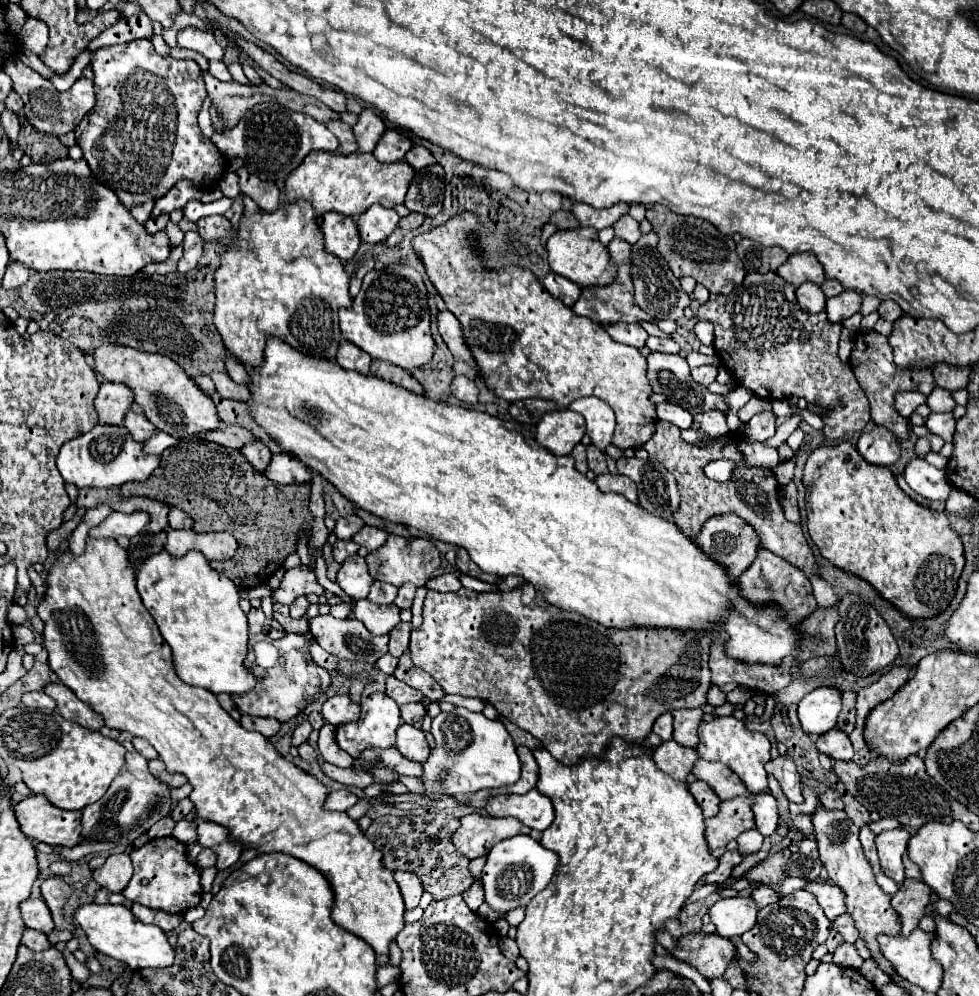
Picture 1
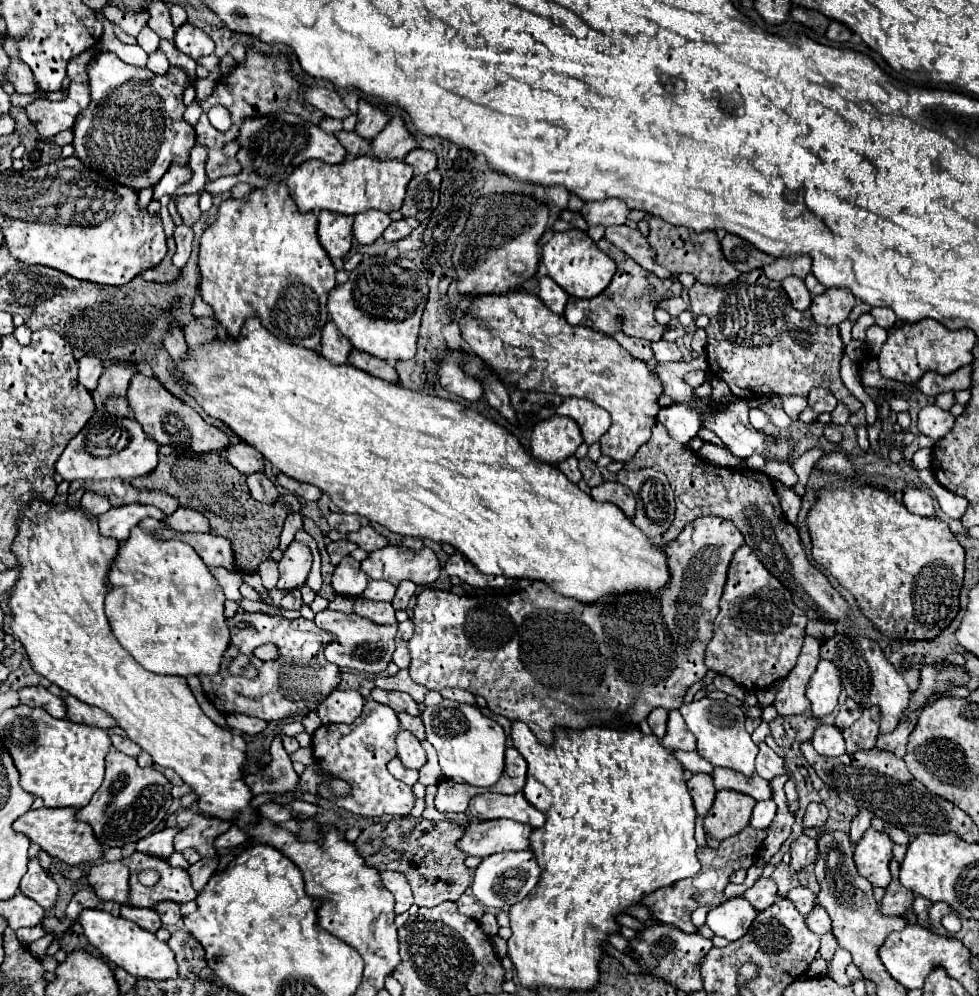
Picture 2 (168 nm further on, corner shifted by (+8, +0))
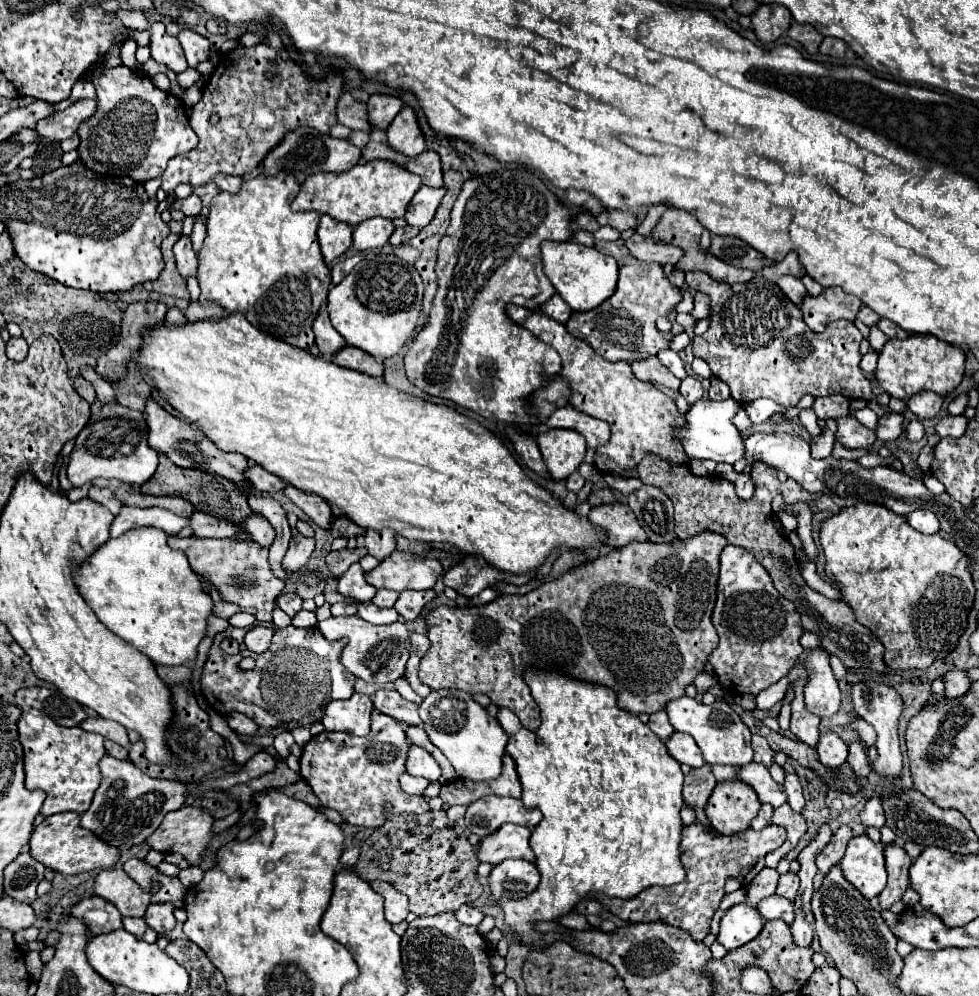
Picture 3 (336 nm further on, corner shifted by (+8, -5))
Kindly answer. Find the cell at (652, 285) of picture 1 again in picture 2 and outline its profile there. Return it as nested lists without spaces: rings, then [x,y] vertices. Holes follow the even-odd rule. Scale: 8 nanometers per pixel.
[[[662,298],[660,302],[658,302],[658,308],[664,308],[672,318],[676,318],[680,312],[684,312],[684,310],[688,310],[688,304],[682,300],[682,298]]]

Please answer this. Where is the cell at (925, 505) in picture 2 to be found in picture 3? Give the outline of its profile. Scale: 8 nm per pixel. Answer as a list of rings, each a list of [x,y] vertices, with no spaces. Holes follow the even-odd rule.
[[[924,509],[914,511],[912,515],[908,515],[908,523],[910,523],[916,531],[920,531],[920,533],[924,533],[924,535],[938,533],[938,529],[940,529],[936,515],[934,515],[932,511],[924,511]]]

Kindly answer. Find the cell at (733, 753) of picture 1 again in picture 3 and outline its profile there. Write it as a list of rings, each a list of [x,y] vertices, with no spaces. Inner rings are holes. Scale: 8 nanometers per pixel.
[[[684,695],[684,697],[672,699],[666,705],[664,711],[668,713],[670,723],[676,731],[682,731],[682,733],[688,733],[688,735],[694,737],[694,741],[700,747],[706,763],[710,763],[710,765],[714,765],[714,763],[718,763],[718,765],[736,765],[736,767],[752,763],[750,731],[742,723],[740,715],[734,713],[732,709],[718,707],[716,703],[714,705],[704,705],[704,703],[698,703],[692,697]]]

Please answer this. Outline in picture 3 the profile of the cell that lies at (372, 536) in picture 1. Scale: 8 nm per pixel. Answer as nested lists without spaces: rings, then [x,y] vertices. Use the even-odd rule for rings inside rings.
[[[368,529],[360,537],[360,545],[364,545],[370,555],[374,555],[376,559],[382,561],[396,549],[396,531],[392,531],[392,529],[382,529],[382,531]]]

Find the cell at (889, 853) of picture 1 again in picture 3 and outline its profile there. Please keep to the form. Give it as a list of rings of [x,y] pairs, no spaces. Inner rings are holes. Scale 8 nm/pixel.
[[[866,835],[850,839],[840,869],[866,899],[880,895],[886,887],[882,843],[872,843]]]

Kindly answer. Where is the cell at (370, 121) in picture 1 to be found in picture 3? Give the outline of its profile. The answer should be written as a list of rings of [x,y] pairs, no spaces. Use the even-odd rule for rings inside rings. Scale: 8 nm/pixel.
[[[370,95],[370,99],[368,99],[370,125],[374,129],[386,129],[400,109],[402,109],[402,99],[398,99],[398,97]]]

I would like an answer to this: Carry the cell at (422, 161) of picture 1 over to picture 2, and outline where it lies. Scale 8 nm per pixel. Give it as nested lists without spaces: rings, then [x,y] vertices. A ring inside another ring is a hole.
[[[414,148],[404,158],[404,162],[410,164],[416,174],[420,174],[420,172],[426,174],[426,172],[430,172],[436,166],[436,154],[434,152],[428,152],[428,150],[422,150],[422,148]]]

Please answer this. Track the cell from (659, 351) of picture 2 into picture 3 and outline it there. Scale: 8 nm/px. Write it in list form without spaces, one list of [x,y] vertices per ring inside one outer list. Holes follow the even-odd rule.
[[[664,349],[664,351],[660,351],[658,359],[660,359],[660,363],[662,363],[672,375],[676,375],[678,379],[684,379],[684,377],[686,377],[684,363],[682,363],[682,359],[680,359],[680,355],[678,355],[676,351],[672,351],[672,349]]]

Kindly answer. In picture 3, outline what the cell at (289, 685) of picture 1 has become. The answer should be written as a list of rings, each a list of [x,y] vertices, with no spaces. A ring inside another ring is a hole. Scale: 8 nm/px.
[[[228,627],[226,631],[214,637],[214,643],[208,651],[206,665],[202,669],[202,695],[206,703],[220,715],[230,715],[232,711],[240,711],[256,721],[260,727],[278,727],[286,725],[286,729],[310,727],[320,721],[324,709],[334,699],[350,699],[354,693],[354,675],[346,671],[340,663],[340,655],[346,639],[328,641],[316,627],[298,629],[284,627],[276,629],[272,637],[272,645],[264,653],[250,653],[244,647],[246,629]],[[224,637],[232,637],[240,645],[238,655],[226,655],[220,649],[220,641]],[[242,657],[254,657],[256,667],[252,671],[240,671],[238,661]]]

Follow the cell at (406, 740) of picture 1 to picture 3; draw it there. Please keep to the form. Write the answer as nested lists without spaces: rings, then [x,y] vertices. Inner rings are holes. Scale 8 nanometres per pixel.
[[[410,745],[408,751],[408,761],[406,761],[406,771],[416,777],[424,777],[428,781],[438,781],[440,779],[440,765],[434,761],[434,757],[416,745]]]

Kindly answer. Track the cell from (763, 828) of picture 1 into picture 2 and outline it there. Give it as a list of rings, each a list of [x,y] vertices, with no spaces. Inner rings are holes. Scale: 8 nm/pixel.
[[[774,800],[756,802],[754,812],[752,812],[752,818],[750,818],[750,826],[756,828],[756,830],[766,830],[766,828],[770,826],[774,814],[776,814],[776,804],[774,804]]]

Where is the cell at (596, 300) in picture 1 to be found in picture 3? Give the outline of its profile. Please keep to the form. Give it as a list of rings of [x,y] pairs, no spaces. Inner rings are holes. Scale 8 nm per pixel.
[[[612,241],[612,243],[596,243],[596,249],[600,249],[606,255],[612,255],[618,261],[620,267],[620,279],[618,279],[618,287],[616,293],[606,299],[600,307],[592,309],[592,311],[584,311],[584,313],[572,313],[570,321],[566,323],[566,329],[592,345],[592,349],[602,355],[608,361],[626,361],[632,363],[636,359],[646,359],[650,355],[658,355],[658,351],[668,349],[670,341],[674,335],[678,335],[680,331],[684,331],[676,321],[676,313],[674,307],[676,303],[680,303],[680,291],[678,287],[674,287],[666,275],[662,273],[662,265],[660,263],[642,263],[638,259],[634,259],[624,241]],[[660,315],[668,315],[670,321],[674,323],[672,331],[668,333],[660,333],[654,325],[654,321]]]

